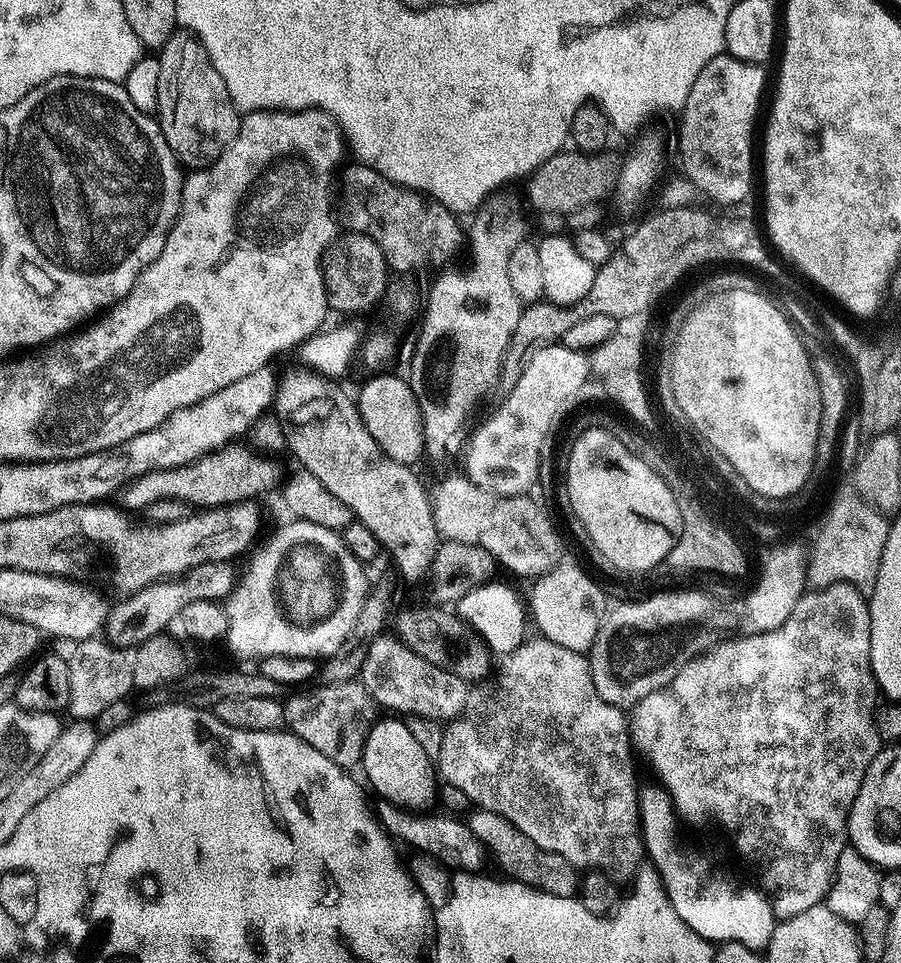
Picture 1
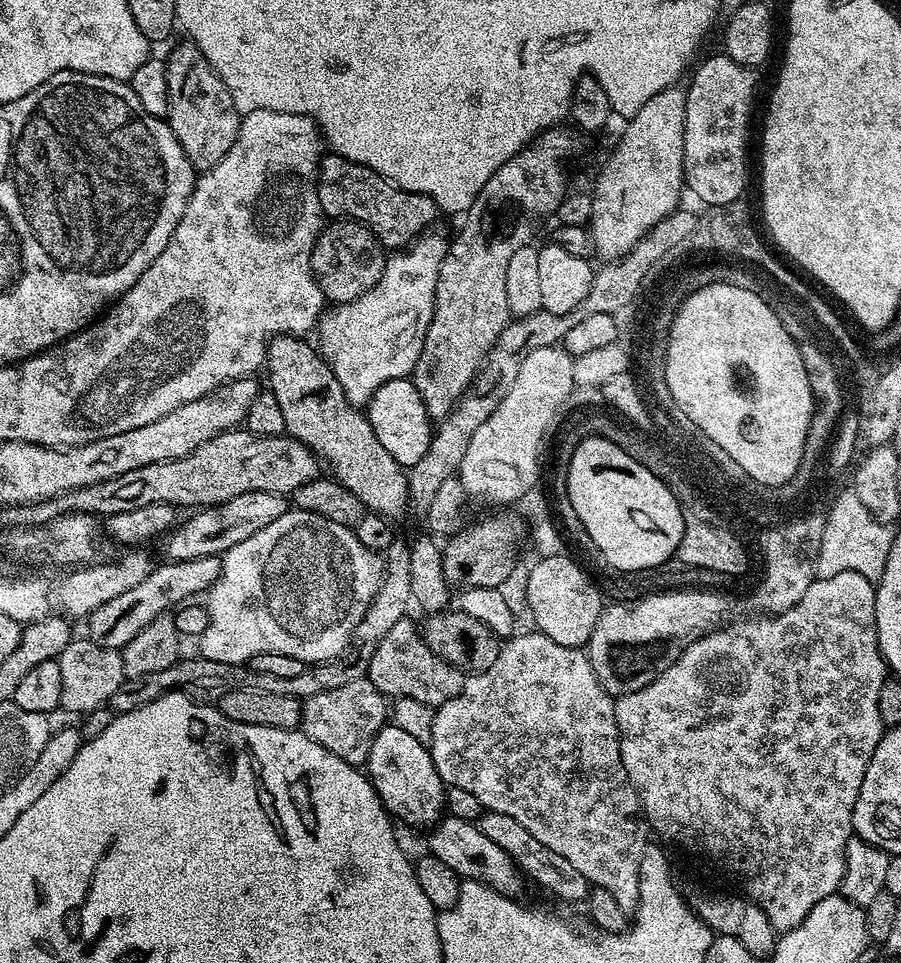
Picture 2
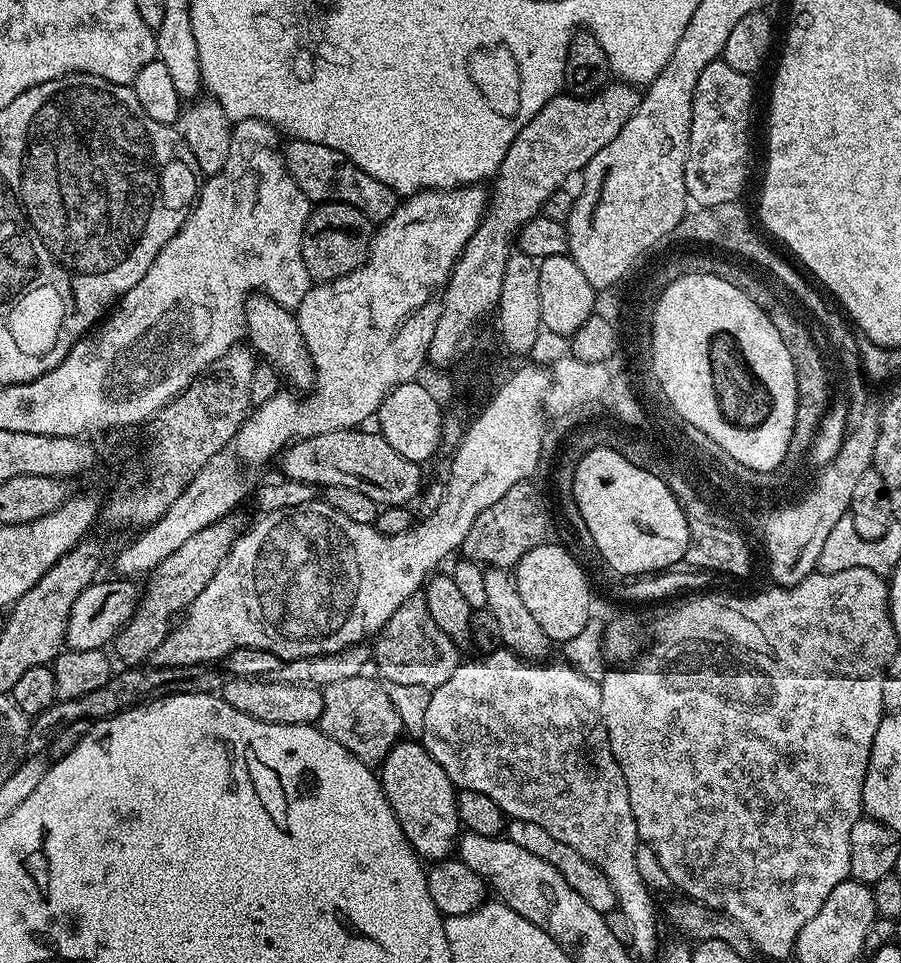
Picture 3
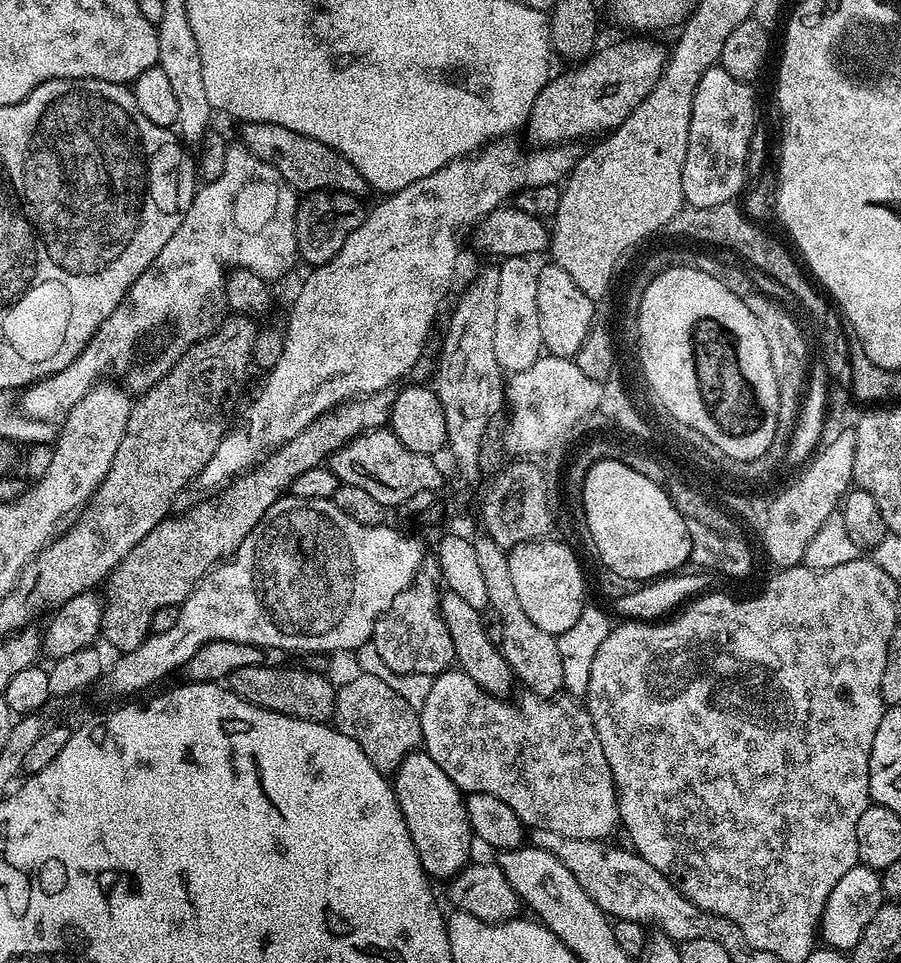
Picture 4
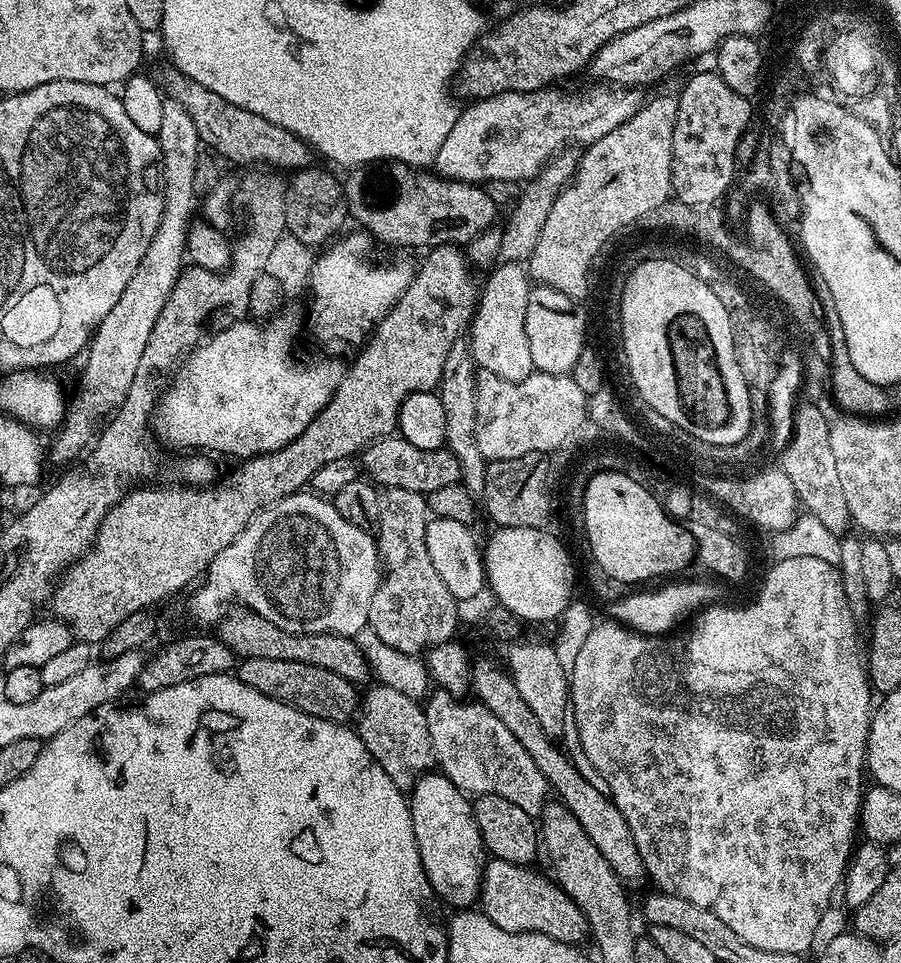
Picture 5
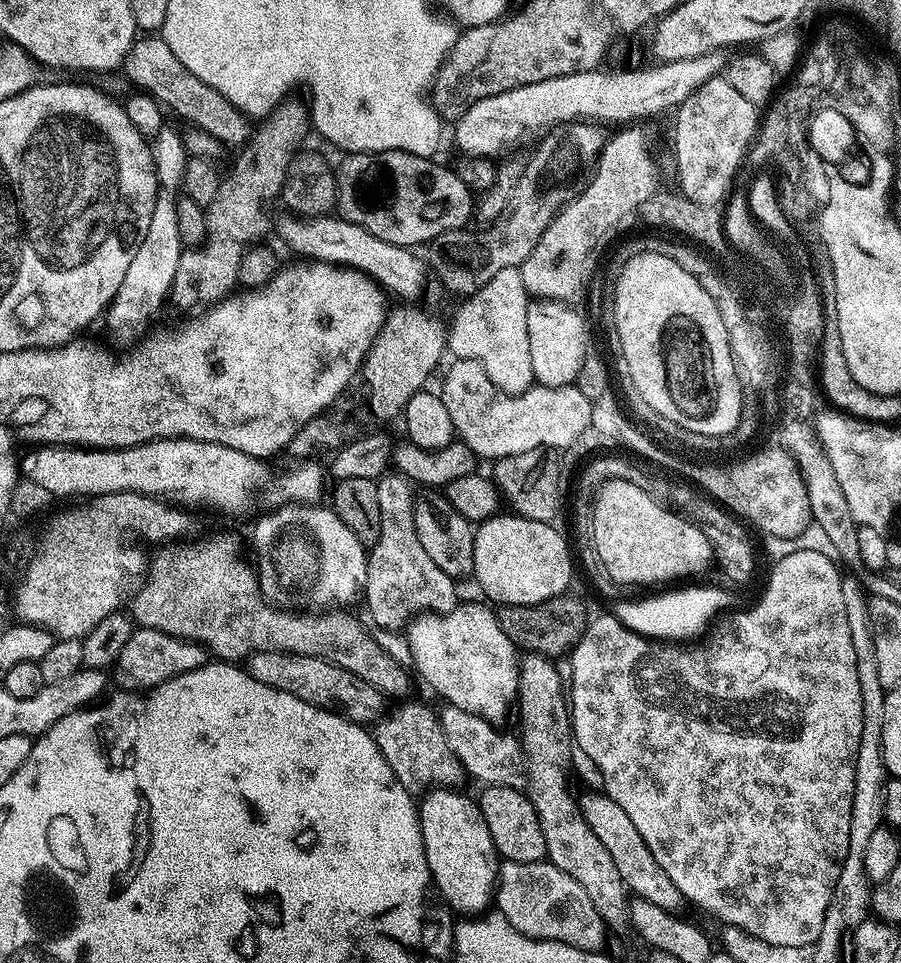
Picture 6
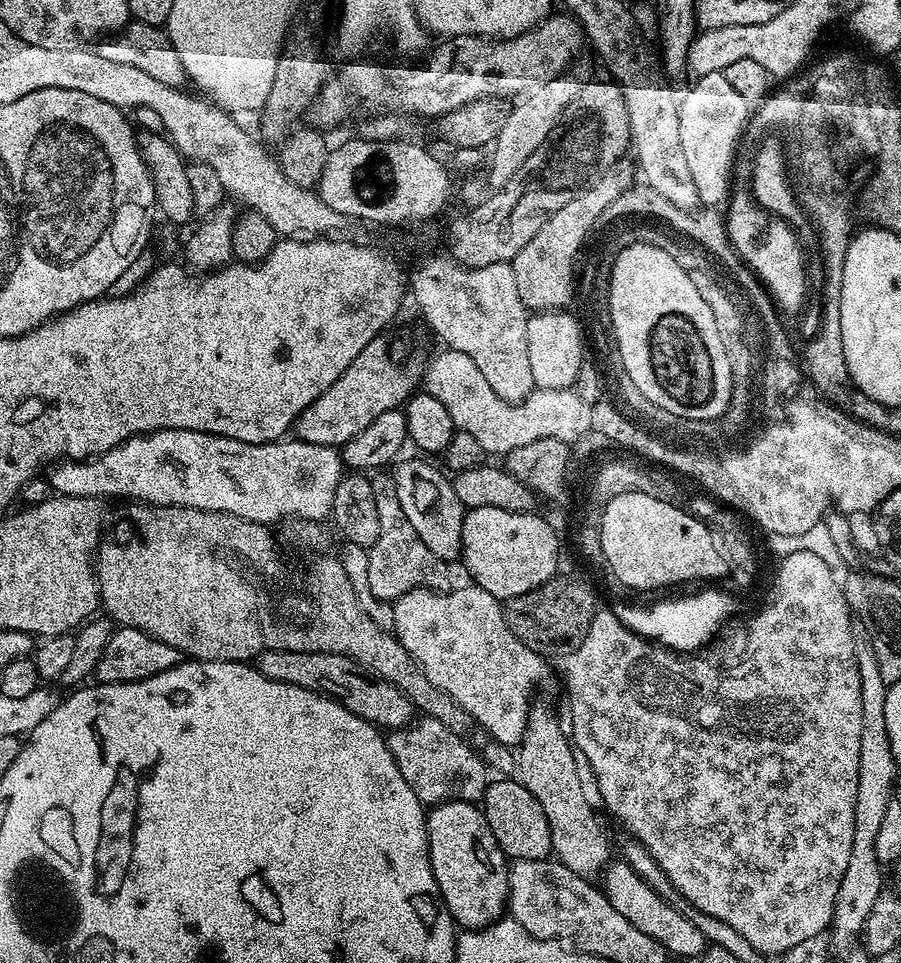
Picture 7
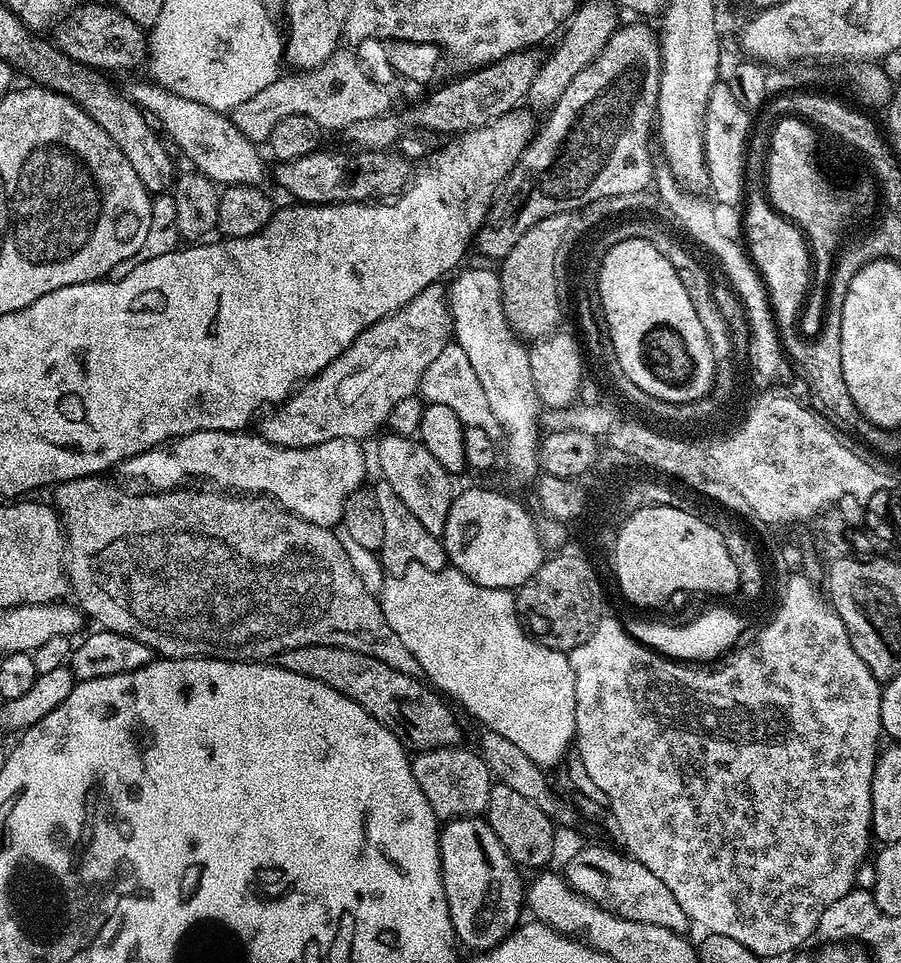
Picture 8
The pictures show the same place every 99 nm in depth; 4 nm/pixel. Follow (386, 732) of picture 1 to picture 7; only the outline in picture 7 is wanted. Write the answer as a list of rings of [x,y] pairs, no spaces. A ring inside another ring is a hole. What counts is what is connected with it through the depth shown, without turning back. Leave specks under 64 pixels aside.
[[[451,800],[437,804],[427,813],[428,857],[438,890],[461,929],[485,928],[501,919],[508,906],[510,861],[494,838],[476,804]]]

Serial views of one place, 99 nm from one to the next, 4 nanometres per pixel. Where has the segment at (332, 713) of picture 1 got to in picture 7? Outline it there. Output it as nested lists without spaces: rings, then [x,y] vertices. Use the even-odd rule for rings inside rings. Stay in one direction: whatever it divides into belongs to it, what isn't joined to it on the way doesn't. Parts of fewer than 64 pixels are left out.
[[[421,715],[407,728],[389,731],[386,739],[398,770],[402,770],[402,778],[406,778],[406,786],[414,790],[421,804],[435,806],[451,800],[467,804],[483,801],[484,791],[490,783],[490,769],[483,755],[477,749],[475,752],[465,737],[448,730],[434,717]]]

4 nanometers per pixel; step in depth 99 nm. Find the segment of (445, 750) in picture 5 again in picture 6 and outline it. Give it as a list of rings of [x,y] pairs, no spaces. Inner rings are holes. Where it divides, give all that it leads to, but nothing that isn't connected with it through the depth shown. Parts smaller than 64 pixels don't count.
[[[444,706],[440,716],[438,712],[438,727],[445,749],[451,755],[452,752],[456,755],[457,762],[480,783],[480,786],[513,790],[525,787],[526,760],[522,755],[521,741],[515,735],[507,736],[496,729],[499,727],[493,721],[483,720],[480,716],[451,706]]]

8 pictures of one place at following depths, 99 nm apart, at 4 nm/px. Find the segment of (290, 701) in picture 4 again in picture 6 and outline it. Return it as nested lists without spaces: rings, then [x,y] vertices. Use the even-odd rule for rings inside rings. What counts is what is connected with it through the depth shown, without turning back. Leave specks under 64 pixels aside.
[[[256,652],[246,661],[246,672],[266,687],[293,695],[294,698],[307,704],[344,708],[340,709],[343,715],[354,724],[371,725],[380,712],[380,709],[378,710],[378,704],[380,700],[382,701],[380,689],[372,684],[367,684],[365,680],[360,680],[346,669],[339,668],[336,664],[331,664],[314,655],[304,658],[287,655],[284,652]],[[332,704],[337,704],[337,706]]]

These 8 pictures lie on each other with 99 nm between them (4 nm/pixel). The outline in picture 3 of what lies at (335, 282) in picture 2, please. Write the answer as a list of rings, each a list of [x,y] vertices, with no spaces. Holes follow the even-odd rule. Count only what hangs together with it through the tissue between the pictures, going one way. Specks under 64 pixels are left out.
[[[316,204],[302,234],[302,258],[313,281],[323,282],[345,276],[368,259],[368,246],[374,235],[370,221],[349,204]]]

